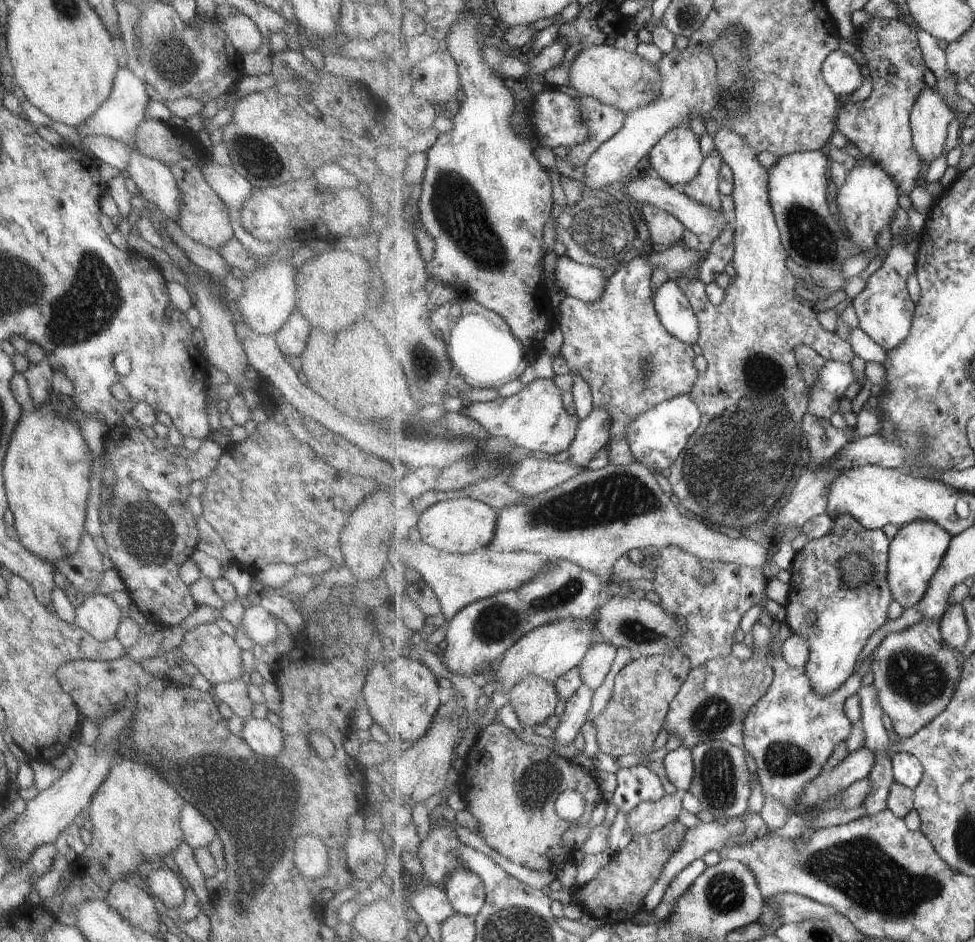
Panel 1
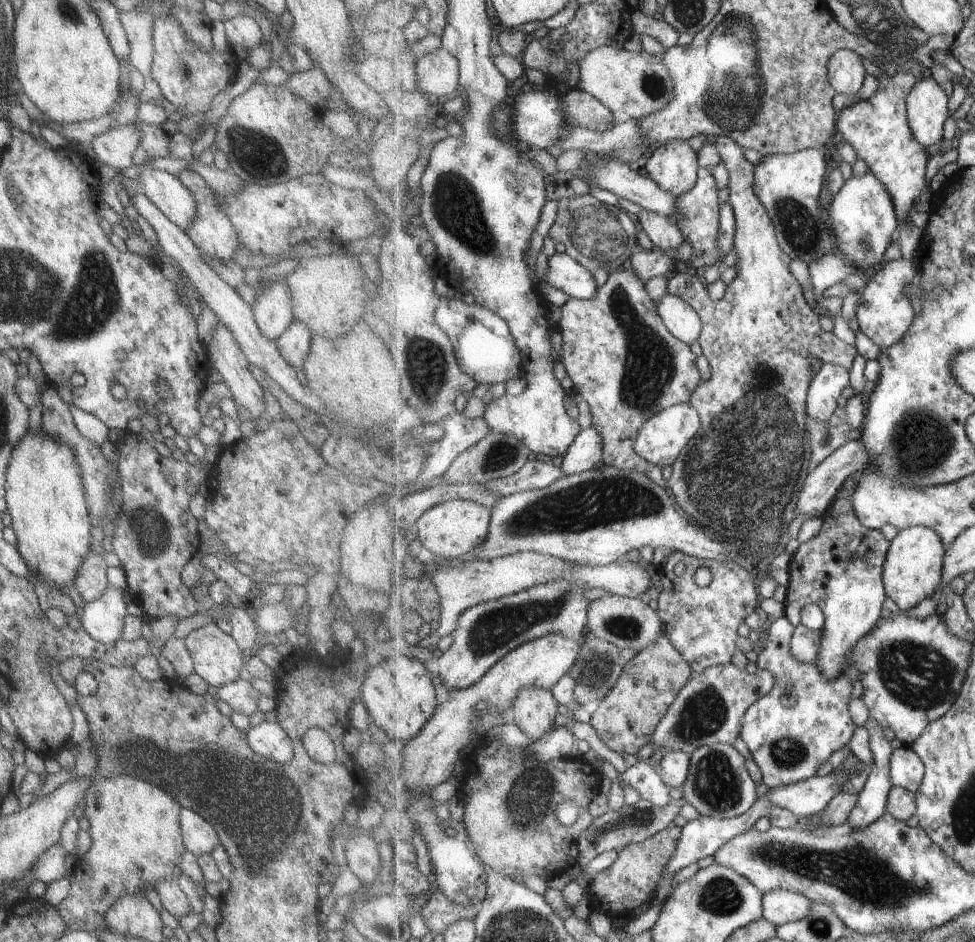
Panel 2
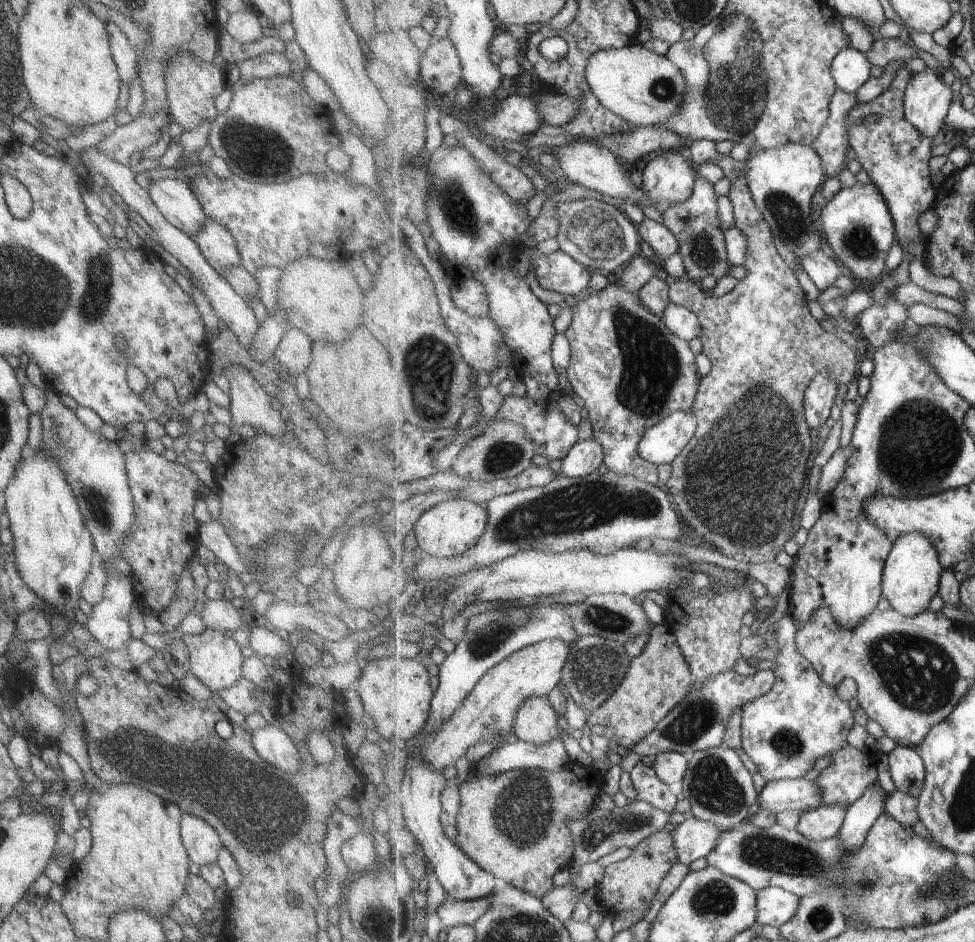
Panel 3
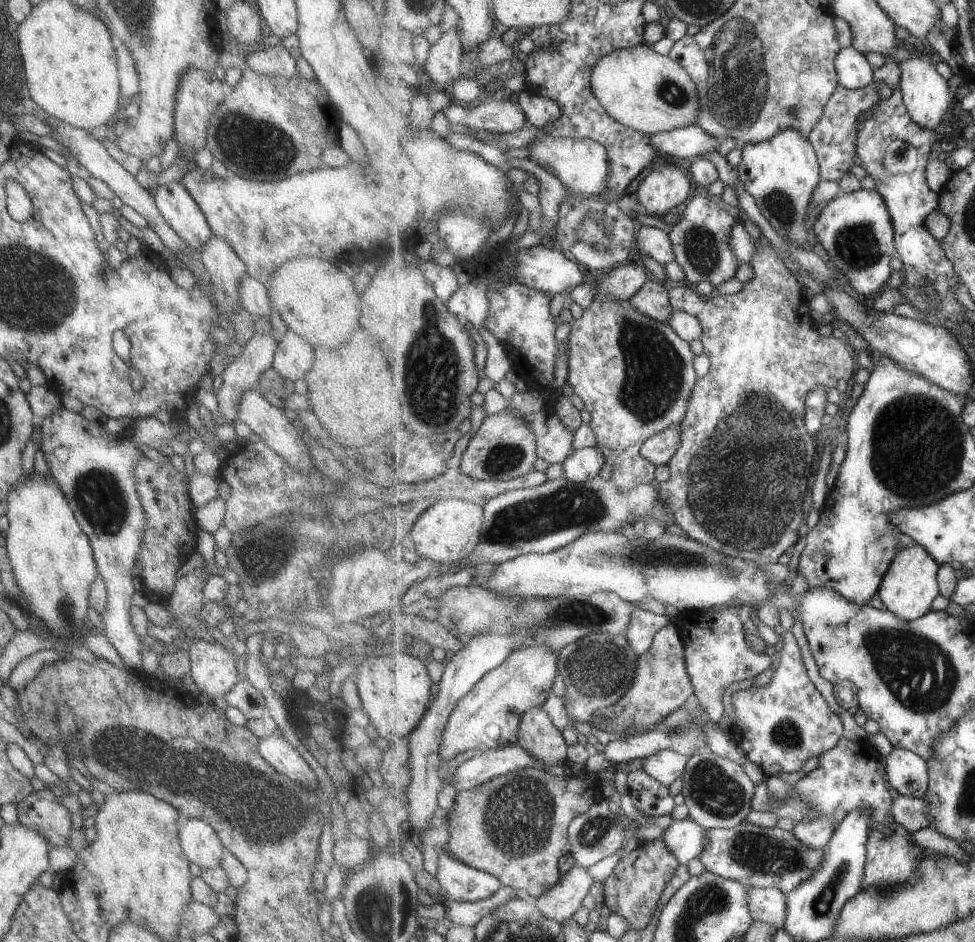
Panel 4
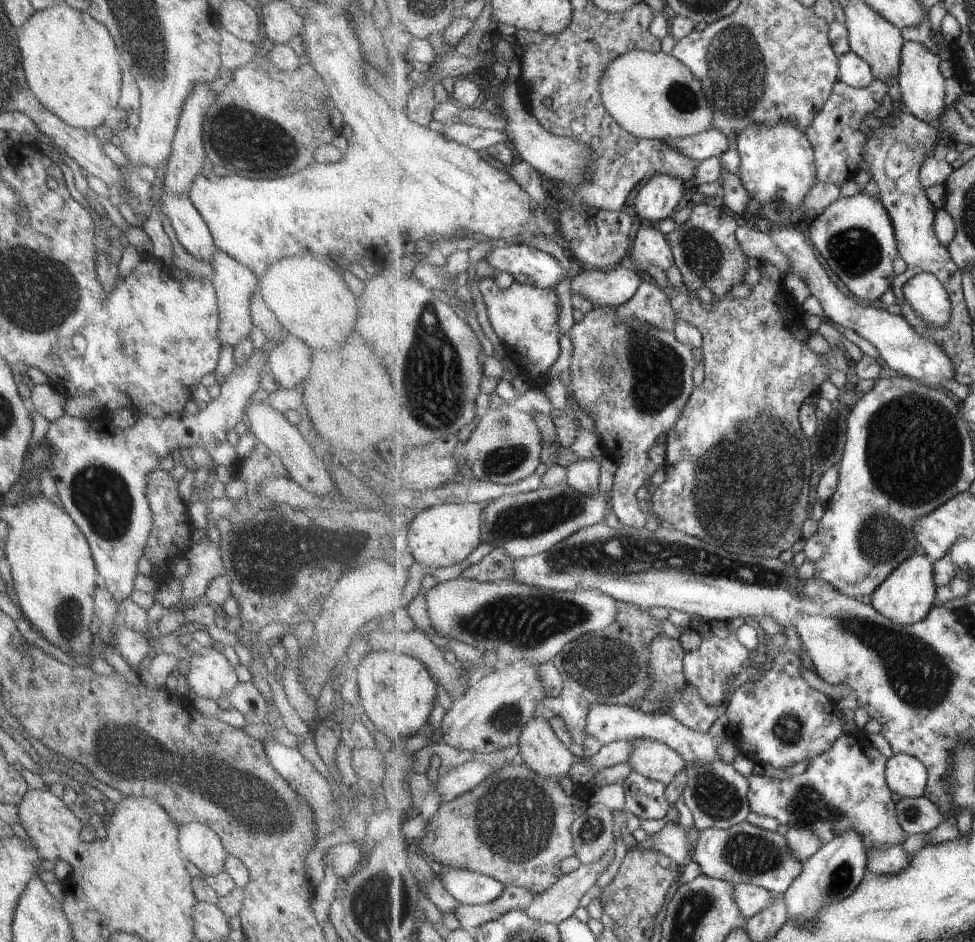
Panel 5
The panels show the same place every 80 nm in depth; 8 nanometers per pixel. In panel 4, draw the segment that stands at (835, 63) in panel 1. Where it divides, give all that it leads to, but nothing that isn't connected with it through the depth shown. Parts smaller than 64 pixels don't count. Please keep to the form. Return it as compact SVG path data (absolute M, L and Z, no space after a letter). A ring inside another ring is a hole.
M852 46L842 48L836 58L836 69L840 84L848 89L860 89L869 86L873 78L873 66L867 56Z

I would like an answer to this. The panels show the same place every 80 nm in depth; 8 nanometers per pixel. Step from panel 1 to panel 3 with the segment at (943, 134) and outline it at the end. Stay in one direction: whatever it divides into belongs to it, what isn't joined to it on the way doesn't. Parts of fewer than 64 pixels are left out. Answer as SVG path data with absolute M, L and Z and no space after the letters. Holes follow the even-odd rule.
M930 63L924 71L912 74L912 80L909 81L904 96L905 112L909 122L912 122L922 135L933 138L941 132L941 129L945 130L946 118L954 100L948 77L934 70Z

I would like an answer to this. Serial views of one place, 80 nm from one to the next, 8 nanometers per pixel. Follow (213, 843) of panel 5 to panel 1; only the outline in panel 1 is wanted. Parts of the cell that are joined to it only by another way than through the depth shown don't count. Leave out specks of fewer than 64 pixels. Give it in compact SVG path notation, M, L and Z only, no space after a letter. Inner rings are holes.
M184 804L178 815L179 827L182 833L182 840L193 848L206 848L209 842L213 841L216 831L209 820L193 806Z

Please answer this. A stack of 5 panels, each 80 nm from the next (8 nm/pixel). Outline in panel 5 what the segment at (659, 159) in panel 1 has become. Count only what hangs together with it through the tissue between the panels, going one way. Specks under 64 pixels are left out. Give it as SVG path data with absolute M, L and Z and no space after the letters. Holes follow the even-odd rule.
M667 173L649 179L633 205L642 224L654 224L670 218L685 196L685 181Z

